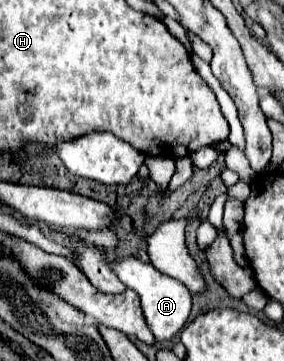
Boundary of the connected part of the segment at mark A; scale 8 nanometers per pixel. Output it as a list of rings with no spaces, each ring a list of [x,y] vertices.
[[[107,257],[111,271],[119,277],[119,281],[127,287],[137,291],[139,299],[141,299],[141,309],[145,315],[145,321],[151,329],[151,333],[155,335],[155,339],[159,343],[171,341],[175,335],[181,333],[181,329],[187,325],[189,319],[189,311],[191,311],[191,293],[185,285],[181,285],[177,279],[171,279],[163,273],[159,273],[157,269],[153,269],[149,263],[143,263],[135,257]]]

